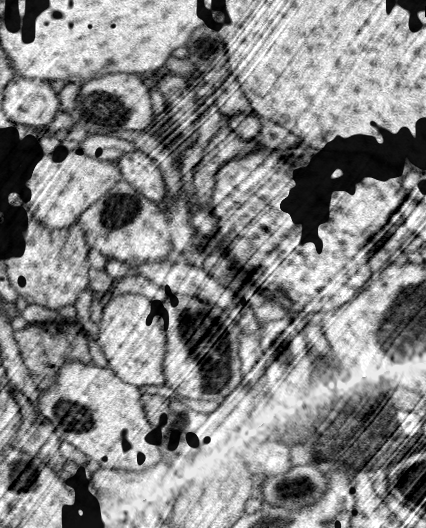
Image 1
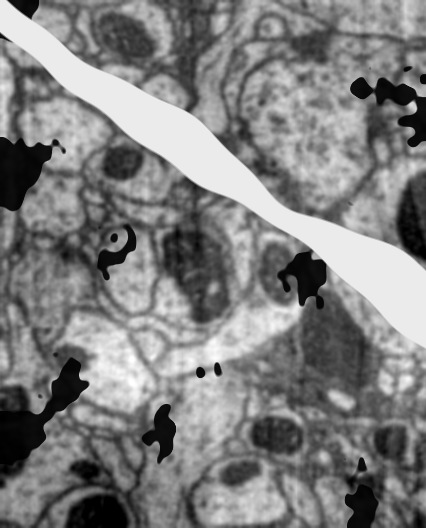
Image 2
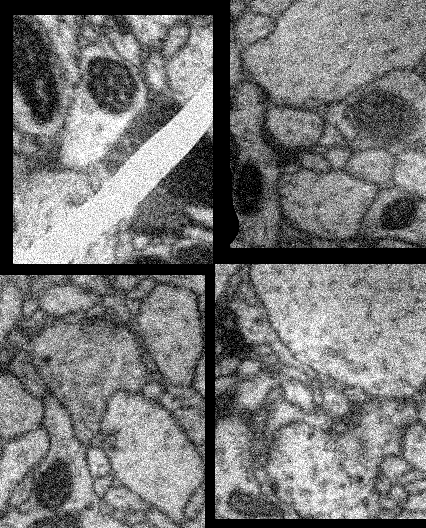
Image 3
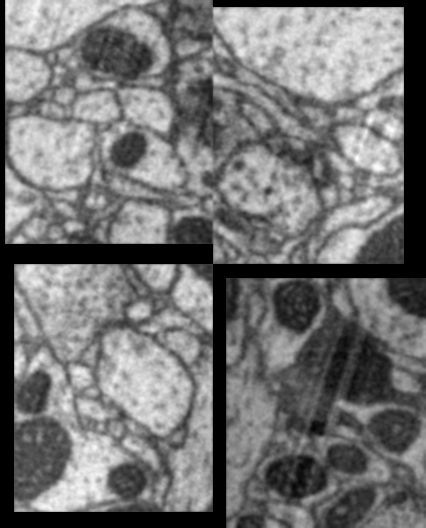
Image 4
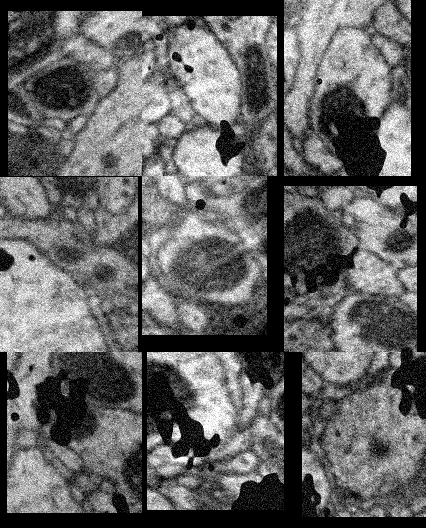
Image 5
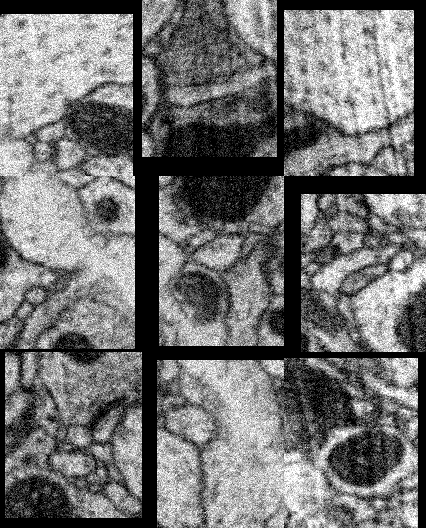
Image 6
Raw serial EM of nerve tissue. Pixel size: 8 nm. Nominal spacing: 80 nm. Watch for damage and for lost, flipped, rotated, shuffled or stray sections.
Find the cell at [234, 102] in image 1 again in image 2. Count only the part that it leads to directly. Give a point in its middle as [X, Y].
[207, 114]

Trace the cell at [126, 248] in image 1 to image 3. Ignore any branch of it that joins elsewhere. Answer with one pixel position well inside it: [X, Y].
[394, 213]

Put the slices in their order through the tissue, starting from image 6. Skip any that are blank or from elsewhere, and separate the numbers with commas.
6, 5, 4, 3, 2, 1

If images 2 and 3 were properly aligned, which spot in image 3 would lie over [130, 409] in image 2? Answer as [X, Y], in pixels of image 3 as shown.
[179, 497]

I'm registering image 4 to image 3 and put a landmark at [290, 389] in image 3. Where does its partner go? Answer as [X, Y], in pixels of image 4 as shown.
[239, 99]

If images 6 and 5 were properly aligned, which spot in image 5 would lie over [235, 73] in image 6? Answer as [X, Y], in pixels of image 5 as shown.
[123, 315]

